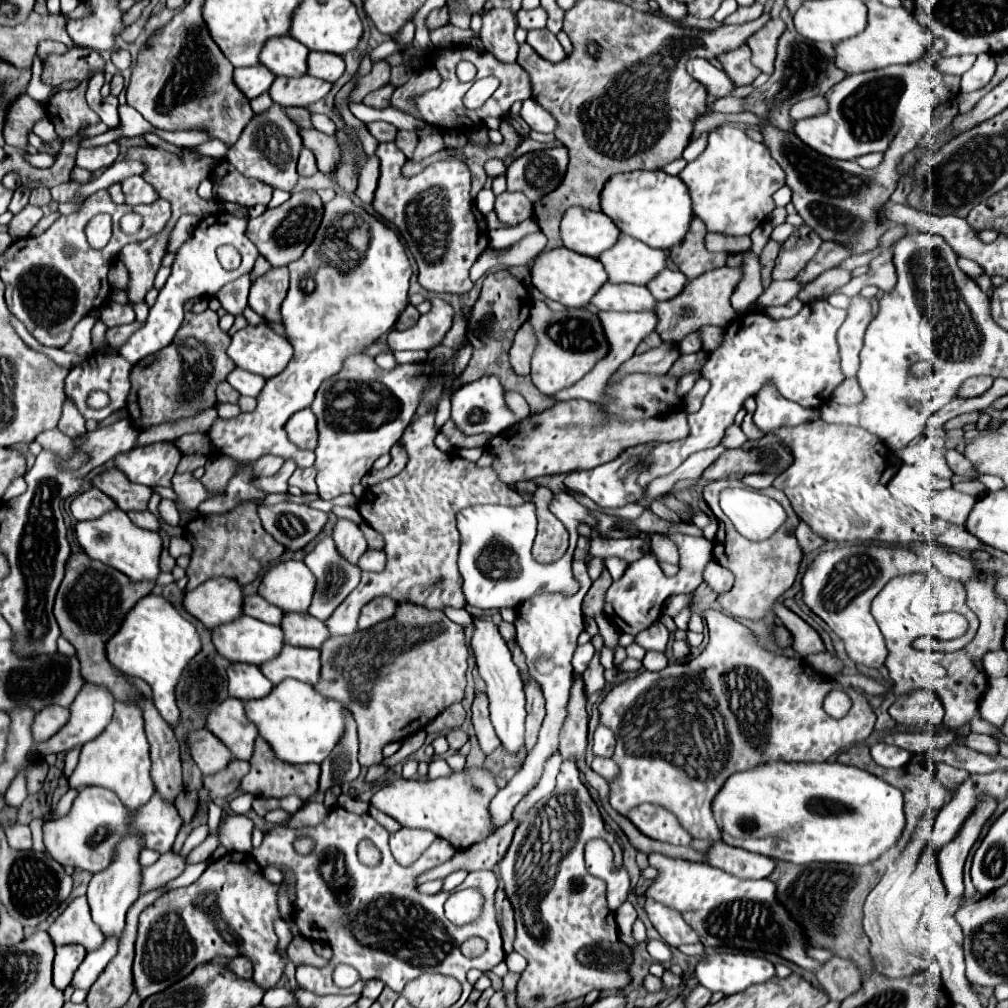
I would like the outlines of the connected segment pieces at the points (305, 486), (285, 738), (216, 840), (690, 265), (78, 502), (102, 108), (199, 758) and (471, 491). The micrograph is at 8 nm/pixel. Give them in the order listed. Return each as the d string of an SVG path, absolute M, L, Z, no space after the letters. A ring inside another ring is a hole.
M308 467L308 469L296 469L290 477L290 485L300 487L304 493L316 493L316 467Z
M284 679L268 697L246 703L248 719L272 745L276 757L288 763L322 763L344 737L346 711L344 703L324 697L312 685L296 679Z
M220 831L210 835L204 843L200 843L196 849L190 851L188 855L188 863L200 863L200 861L208 861L212 857L212 853L216 851L216 847L220 845Z
M694 217L684 243L670 249L670 259L680 267L680 271L688 279L700 277L706 271L726 265L726 259L728 259L726 253L710 253L708 249L704 249L706 233L708 231L704 221Z
M92 487L78 493L70 509L78 521L88 521L88 519L100 519L104 513L110 513L112 509L116 509L116 503L108 495L104 495L100 489Z
M96 73L90 81L88 81L88 91L86 91L86 101L90 105L92 111L98 113L98 117L102 123L106 123L110 129L118 127L120 117L118 113L119 101L114 95L102 97L100 89L104 85L104 75Z
M196 729L190 733L190 747L192 747L192 759L200 767L202 775L212 775L228 767L228 763L234 759L228 747L212 735L208 729Z
M424 415L416 419L402 435L402 443L410 455L410 461L406 469L392 479L380 481L366 491L366 501L370 503L370 511L360 511L362 519L384 537L384 551L388 555L386 569L380 573L368 573L362 571L362 581L360 585L344 599L344 603L332 613L332 617L326 621L326 627L330 629L332 635L352 635L358 627L356 621L360 617L362 607L376 599L376 597L392 597L398 603L410 601L416 605L422 605L426 609L438 609L442 611L444 607L454 607L454 609L464 609L466 597L462 593L462 577L458 571L458 551L460 551L460 541L458 541L458 529L456 529L456 513L460 509L466 509L476 503L498 503L498 505L520 505L524 499L508 485L502 483L500 477L494 473L492 467L478 467L474 461L462 459L458 453L444 453L434 445L438 431L434 425L432 415Z

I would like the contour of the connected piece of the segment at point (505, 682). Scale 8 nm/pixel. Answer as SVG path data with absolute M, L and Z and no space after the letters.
M474 619L474 637L472 637L472 651L476 655L476 665L480 669L480 677L486 681L486 695L490 699L490 719L492 725L504 745L504 749L510 755L516 755L520 751L524 751L524 719L526 719L526 709L524 709L524 691L522 691L522 679L520 679L520 671L512 661L510 649L506 645L506 641L502 639L502 635L498 633L498 627L490 621L482 621L482 619Z

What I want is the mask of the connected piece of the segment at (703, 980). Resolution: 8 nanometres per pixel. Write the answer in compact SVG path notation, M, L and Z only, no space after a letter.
M716 953L704 957L694 971L700 985L706 989L734 995L744 991L748 985L758 985L776 977L776 969L768 959Z

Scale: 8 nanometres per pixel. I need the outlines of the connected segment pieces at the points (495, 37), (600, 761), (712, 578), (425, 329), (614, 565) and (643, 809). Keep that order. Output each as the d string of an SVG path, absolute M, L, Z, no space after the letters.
M490 9L482 15L482 43L486 51L498 57L498 61L502 63L514 63L518 57L516 27L515 15L509 9Z
M594 757L592 765L590 765L598 775L602 775L606 781L610 781L618 771L616 771L616 763L608 757Z
M710 561L706 567L704 567L704 581L714 589L714 593L722 593L722 591L728 591L734 583L734 577L728 569L716 565L714 561Z
M432 299L432 309L418 319L418 323L406 331L390 331L388 345L392 351L418 351L436 347L452 325L452 307L442 299Z
M612 557L612 559L608 559L608 561L606 561L606 569L610 571L612 579L620 579L620 577L624 575L626 567L628 567L628 563L626 563L626 561L622 561L622 559L616 559L616 557Z
M640 805L630 811L628 819L650 839L672 843L672 845L690 845L692 835L680 827L674 813L668 813L662 805Z

